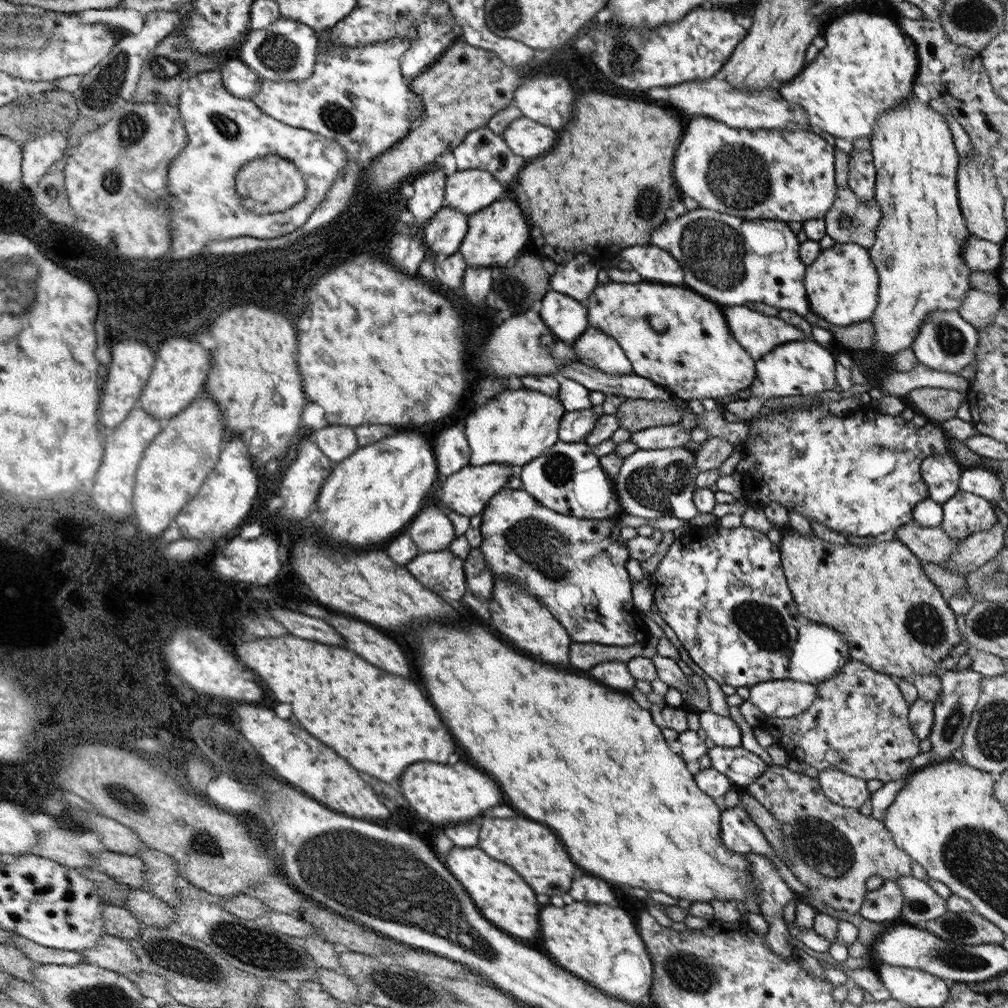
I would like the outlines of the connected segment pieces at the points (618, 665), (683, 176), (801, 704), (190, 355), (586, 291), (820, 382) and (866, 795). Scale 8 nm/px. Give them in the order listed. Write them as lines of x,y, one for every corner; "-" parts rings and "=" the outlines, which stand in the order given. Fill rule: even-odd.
609,660
595,664
588,670
587,675
603,685
628,694
636,684
636,679
627,669
627,663
619,660
=
698,116
688,118
683,138
676,150
674,180
683,196
690,196
699,207
739,216
746,220
766,219
783,223
824,218
837,197
834,147
809,128
798,131
769,129
738,130
728,125
=
770,680
749,687
748,701
768,718
790,719
805,712
814,702
817,685
797,680
=
186,338
166,340
156,352
152,372
139,398
140,407
162,422
170,420
192,404
198,396
205,394
204,382
210,366
212,366
212,356
198,342
=
576,254
564,264
550,262
553,273
550,290
561,292
582,302
586,300
598,284
598,268
586,254
=
794,340
775,346
767,355
755,362
755,380
749,387
752,398
778,398
779,396
808,396
823,390
833,391
836,358
815,340
=
836,769
819,771
817,779
824,794
836,804
859,810
871,798
872,792
866,787
867,780
845,772

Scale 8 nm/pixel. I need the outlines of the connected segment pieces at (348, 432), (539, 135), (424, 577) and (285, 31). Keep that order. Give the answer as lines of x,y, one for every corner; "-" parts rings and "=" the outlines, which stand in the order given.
327,425
320,430
315,430
312,439
336,464
354,454
359,447
355,429
346,425
=
518,117
502,134
514,154
522,158
534,158
548,152
556,144
556,132
534,120
=
450,550
421,551
405,567
430,591
446,600
463,601
467,591
463,561
=
280,16
270,26
250,31
248,40
239,44
242,46
239,59
262,79
273,80
277,84
306,80
312,74
315,65
318,43
319,37
313,28

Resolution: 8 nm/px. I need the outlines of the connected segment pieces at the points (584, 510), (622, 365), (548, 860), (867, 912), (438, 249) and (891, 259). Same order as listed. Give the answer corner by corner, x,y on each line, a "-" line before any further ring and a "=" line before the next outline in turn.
559,440
516,472
521,477
524,490
554,512
584,519
616,520
624,512
614,480
602,468
598,458
586,442
567,443
=
589,326
573,343
578,356
591,360
594,369
606,374
632,374
633,366
611,336
=
486,818
480,826
480,840
478,848
482,848
494,860
500,860
512,866
532,888
536,894
546,896
562,896
568,892
574,880
574,862
570,862
564,846
560,844
558,836
532,820
516,820
516,818
=
884,881
880,888
868,891
859,914
872,922
900,918
903,907
903,892
896,881
=
443,206
419,233
424,245
437,259
458,252
468,230
467,214
=
915,95
910,96
904,104
900,104
900,108
892,108
890,112
886,112
886,114
882,114
878,118
878,126
874,128
870,145
872,145
871,155
872,159
874,159
874,167
876,167
875,200
881,206
882,211
882,218
877,228
876,241
874,246
869,249
870,258
879,274
879,301
874,314
870,318
875,326
874,346
871,352
876,356
883,357
885,355
895,355
902,349
912,349
919,326
931,312
935,310
958,311
966,291
971,289
971,286
969,286
969,276
972,272
971,268
963,261
961,250
964,249
964,242
973,236
970,235
970,230
967,229
957,195
957,171
961,159
954,145
950,128
948,128
945,122
944,115
934,112
928,104
922,104

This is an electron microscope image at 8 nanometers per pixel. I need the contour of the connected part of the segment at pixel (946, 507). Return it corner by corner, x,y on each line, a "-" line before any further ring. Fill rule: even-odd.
959,490
942,504
941,527
952,538
964,540
973,532
988,530
998,523
992,503
974,493

